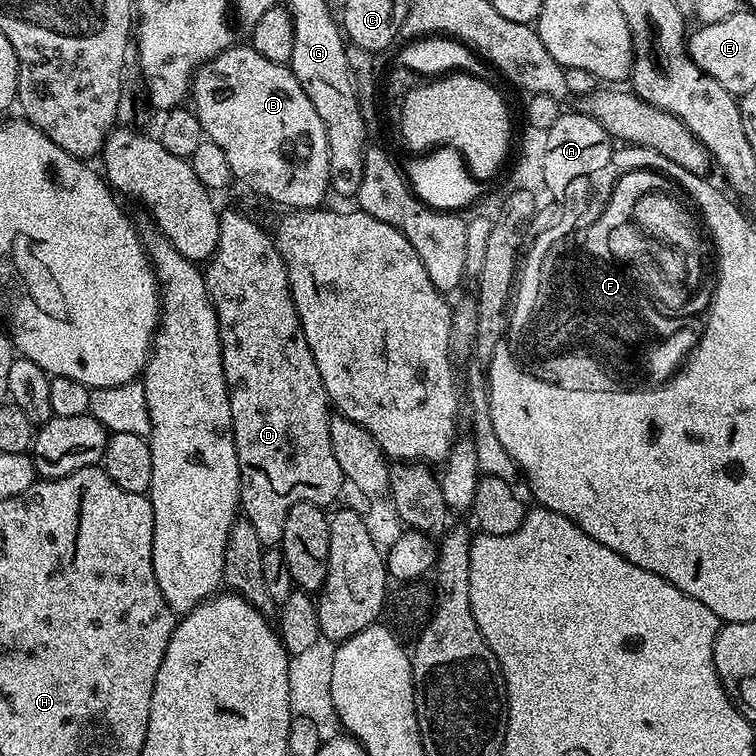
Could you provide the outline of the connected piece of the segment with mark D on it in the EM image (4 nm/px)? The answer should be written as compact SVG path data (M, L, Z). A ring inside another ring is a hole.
M220 212L220 233L218 246L211 260L207 261L203 269L204 281L208 293L212 296L212 305L218 318L220 327L220 353L224 363L224 377L228 383L228 397L230 398L230 414L232 415L232 429L234 430L234 446L238 454L238 470L240 471L240 506L243 519L254 526L258 538L266 546L279 545L282 538L282 526L286 526L286 514L290 514L290 506L298 506L298 502L310 502L321 506L335 505L336 495L340 487L345 487L346 481L338 462L334 459L334 450L330 446L330 401L322 374L318 374L318 366L314 362L314 354L310 354L310 346L304 337L300 319L296 313L296 304L292 301L292 291L288 285L288 271L286 262L278 250L273 233L268 232L256 220L251 220L244 212Z

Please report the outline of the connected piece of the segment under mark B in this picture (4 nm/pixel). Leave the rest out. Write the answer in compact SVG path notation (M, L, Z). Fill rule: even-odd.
M250 46L227 48L225 52L218 54L213 60L204 61L196 69L196 74L192 77L190 104L196 113L198 122L202 122L205 137L215 142L216 145L222 146L222 150L226 150L226 159L230 161L233 177L237 181L241 180L250 191L257 192L258 195L265 196L266 199L273 200L276 204L281 204L284 210L319 208L325 203L324 199L330 196L330 154L326 142L326 126L322 126L322 118L318 118L318 110L310 106L310 98L306 98L306 90L302 90L291 67L270 62L270 58L262 58L262 54L258 54Z

